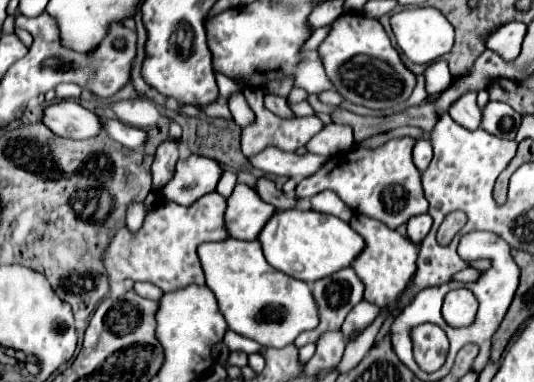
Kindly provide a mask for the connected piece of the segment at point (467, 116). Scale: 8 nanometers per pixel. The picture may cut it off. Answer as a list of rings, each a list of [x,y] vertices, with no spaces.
[[[469,92],[469,94],[463,94],[449,110],[449,116],[457,122],[457,124],[468,130],[476,130],[481,124],[481,110],[475,102],[477,94],[475,92]]]

